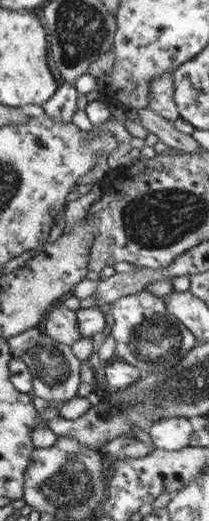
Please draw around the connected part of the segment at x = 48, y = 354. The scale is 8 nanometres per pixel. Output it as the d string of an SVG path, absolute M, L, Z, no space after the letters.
M40 335L38 341L20 357L28 367L31 376L31 390L36 397L46 401L61 400L64 402L77 395L80 383L80 361L72 355L71 347L62 344L46 335Z

